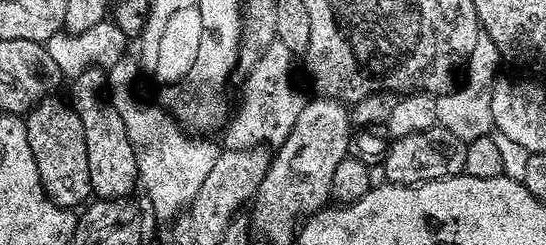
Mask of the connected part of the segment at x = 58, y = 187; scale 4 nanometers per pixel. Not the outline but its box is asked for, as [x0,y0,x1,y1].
[24,98,92,209]

